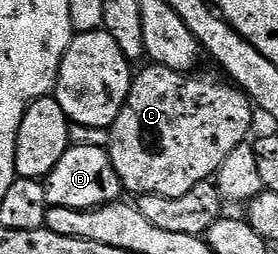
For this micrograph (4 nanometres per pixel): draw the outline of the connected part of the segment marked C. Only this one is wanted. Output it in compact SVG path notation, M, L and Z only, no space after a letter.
M155 63L149 66L133 76L128 98L122 111L118 111L118 119L114 119L106 148L121 186L127 192L129 189L135 195L157 193L178 199L178 195L194 191L198 183L215 178L226 157L249 140L254 106L241 89L219 76L196 77Z

